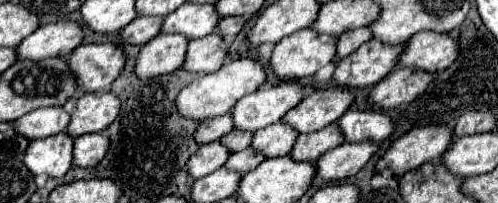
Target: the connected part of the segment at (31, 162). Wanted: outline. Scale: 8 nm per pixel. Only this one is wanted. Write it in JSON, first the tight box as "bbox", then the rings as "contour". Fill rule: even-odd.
{"bbox":[24,132,74,176],"contour":[[[68,132],[32,140],[24,154],[24,164],[34,176],[64,176],[72,168],[72,142],[74,138],[68,136]]]}

